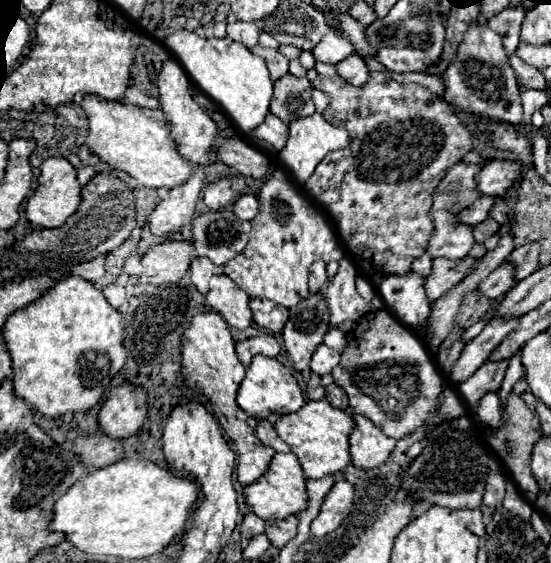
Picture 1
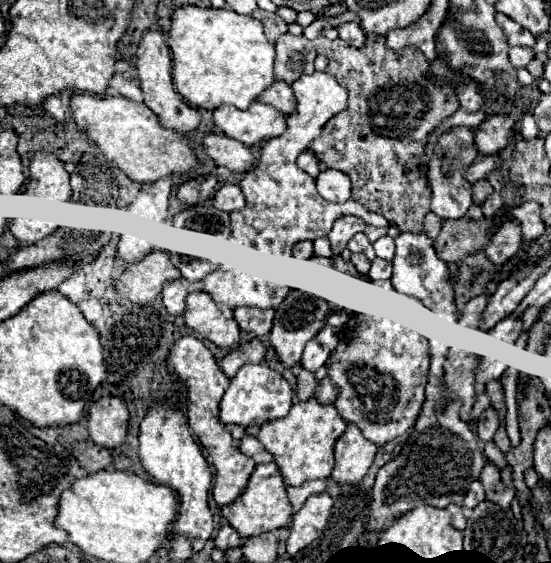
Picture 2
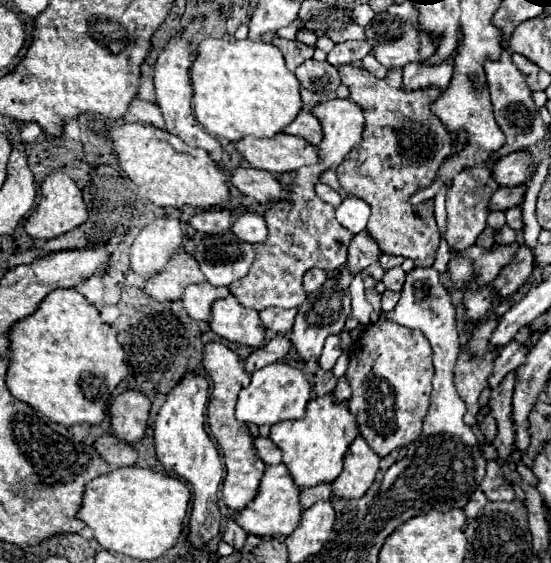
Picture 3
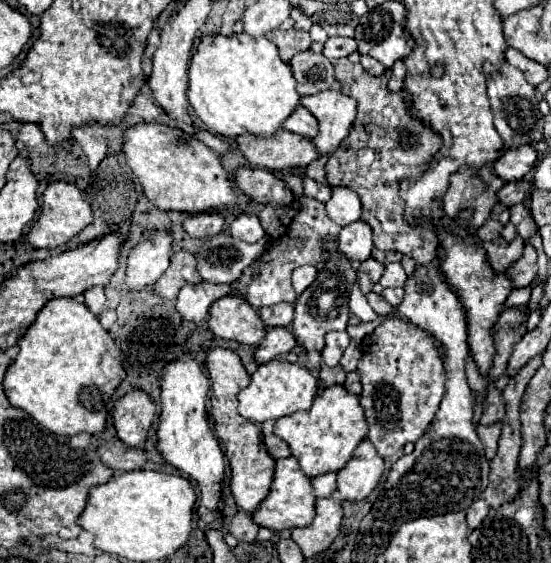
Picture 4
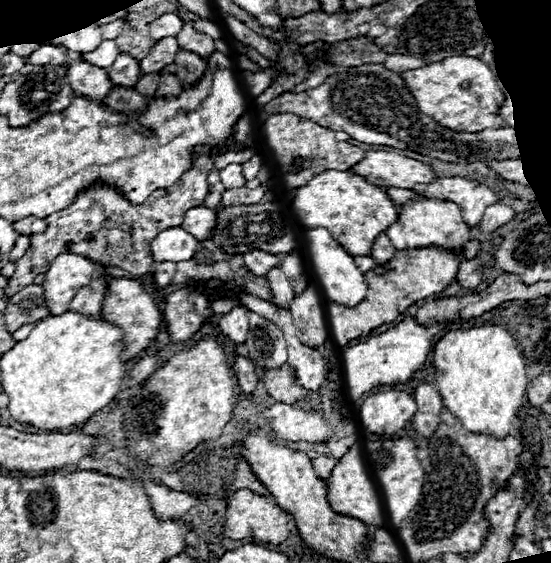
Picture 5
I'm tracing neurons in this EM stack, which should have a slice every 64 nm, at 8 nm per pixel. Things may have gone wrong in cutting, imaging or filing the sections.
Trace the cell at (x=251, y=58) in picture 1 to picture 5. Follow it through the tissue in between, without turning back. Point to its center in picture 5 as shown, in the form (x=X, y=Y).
(x=59, y=373)

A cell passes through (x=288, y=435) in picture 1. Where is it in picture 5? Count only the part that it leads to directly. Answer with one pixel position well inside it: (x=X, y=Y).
(x=339, y=198)

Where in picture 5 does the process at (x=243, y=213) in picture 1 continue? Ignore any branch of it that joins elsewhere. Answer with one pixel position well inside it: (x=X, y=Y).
(x=234, y=326)

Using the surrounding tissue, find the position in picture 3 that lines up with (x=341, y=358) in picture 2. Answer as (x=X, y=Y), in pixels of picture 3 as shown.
(x=352, y=360)

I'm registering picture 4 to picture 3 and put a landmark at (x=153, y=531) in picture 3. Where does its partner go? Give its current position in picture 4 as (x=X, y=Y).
(x=153, y=533)

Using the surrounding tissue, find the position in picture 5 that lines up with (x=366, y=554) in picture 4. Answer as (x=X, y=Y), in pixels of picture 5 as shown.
(x=479, y=150)

